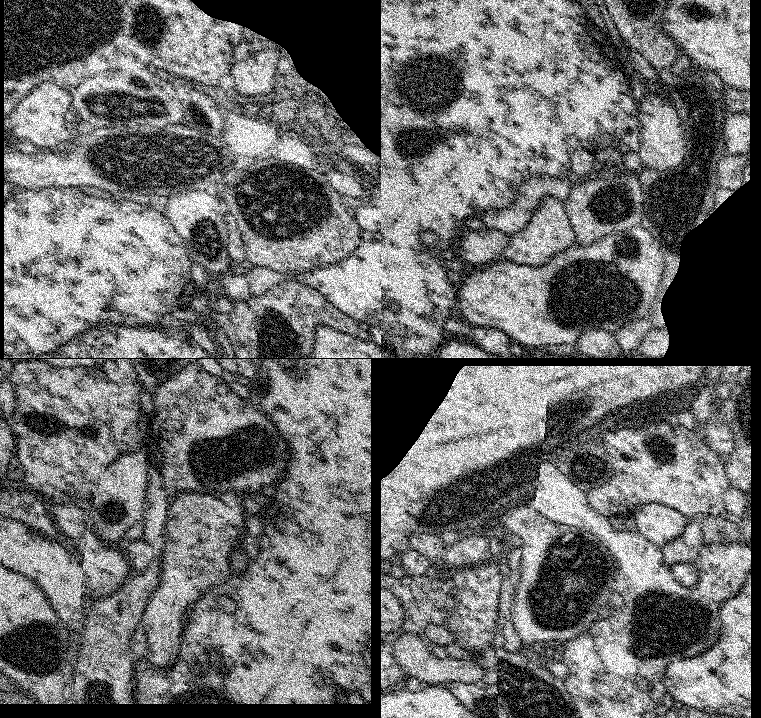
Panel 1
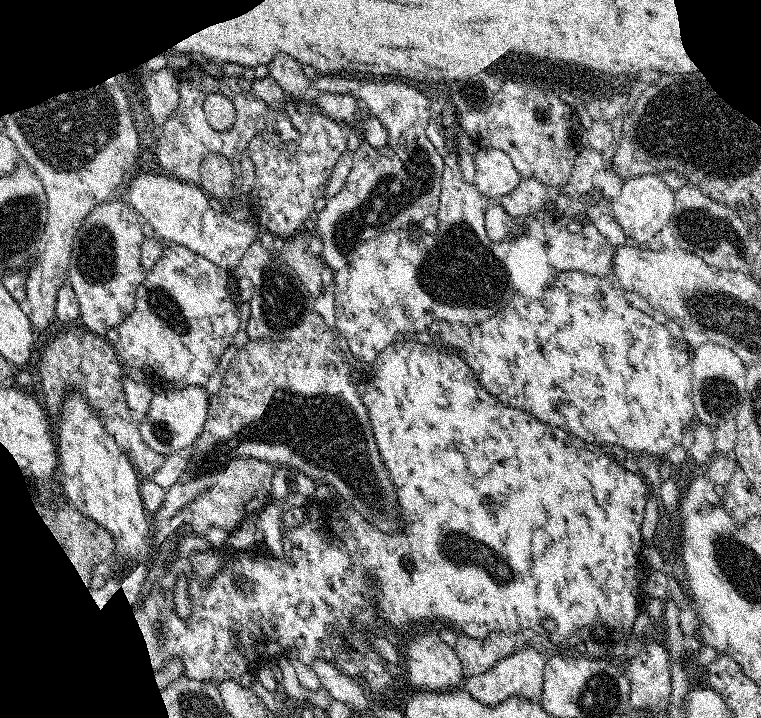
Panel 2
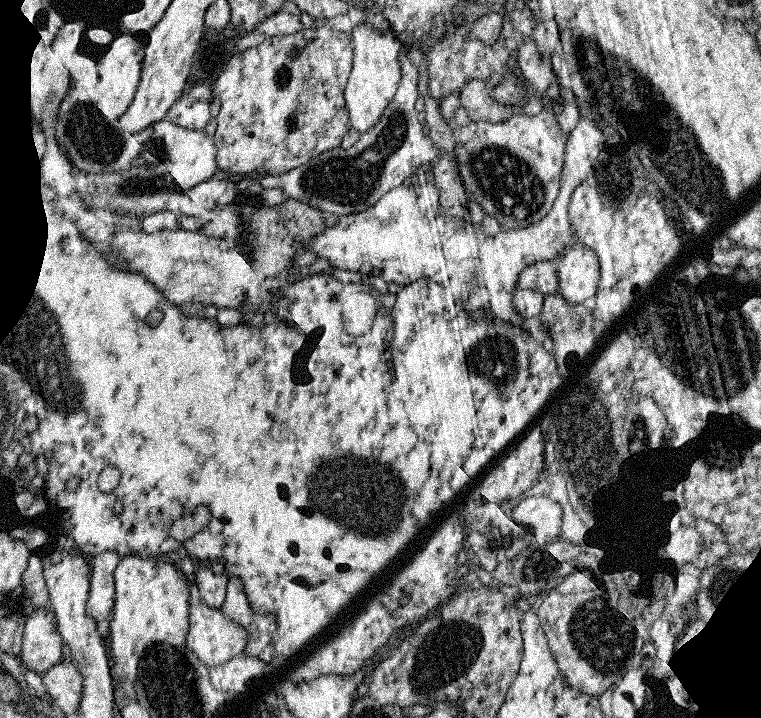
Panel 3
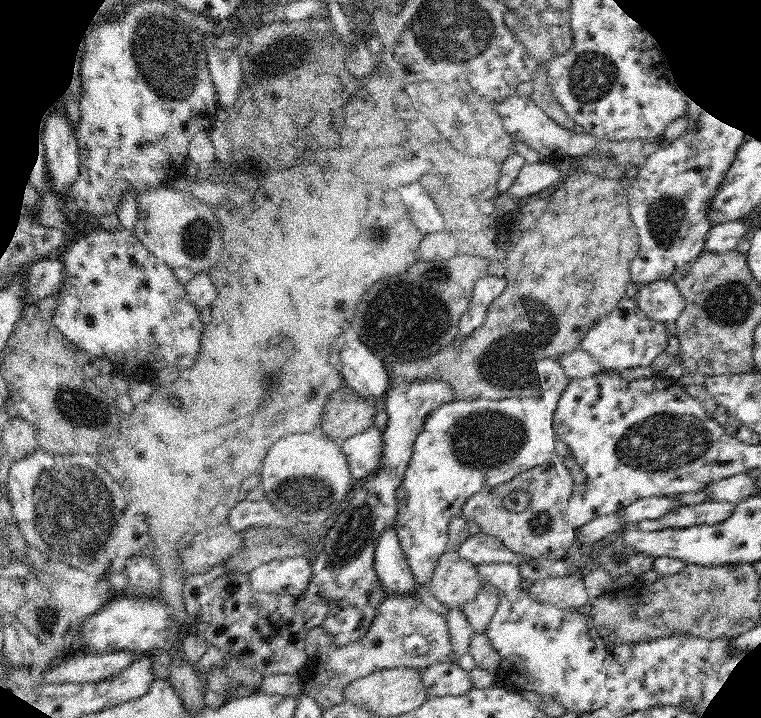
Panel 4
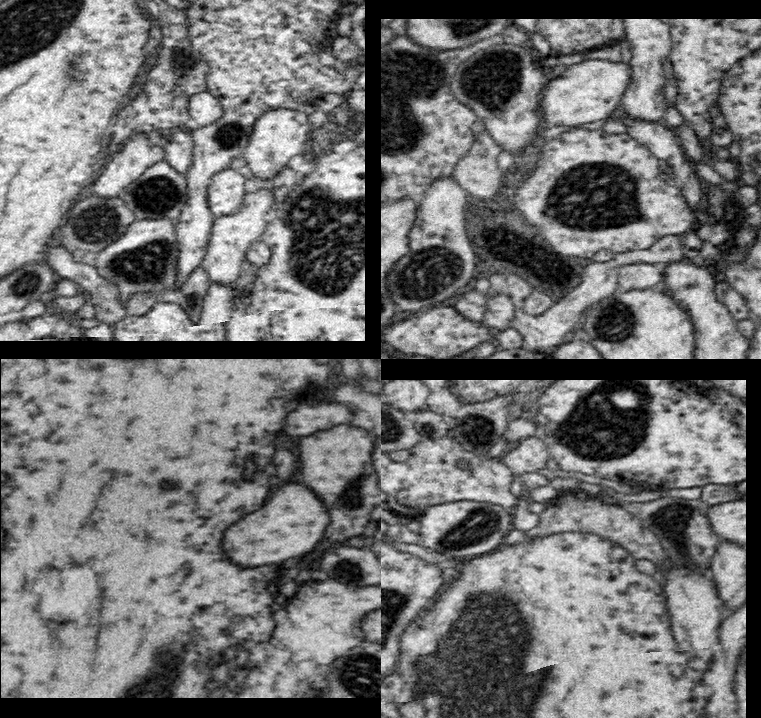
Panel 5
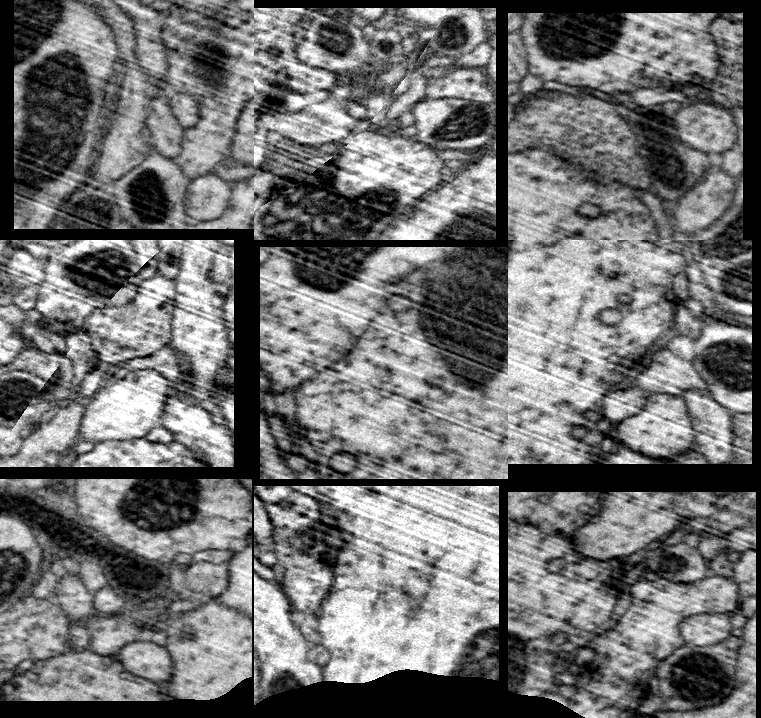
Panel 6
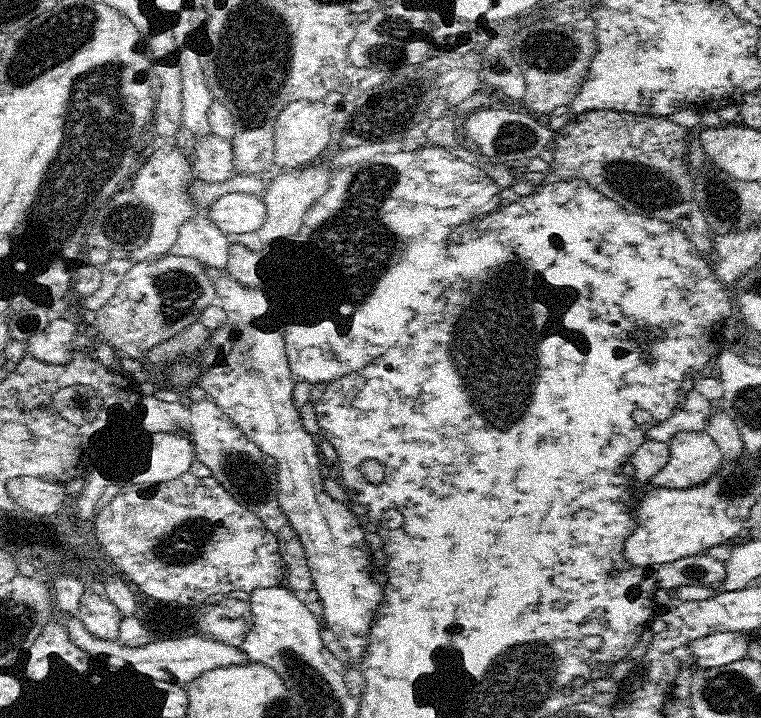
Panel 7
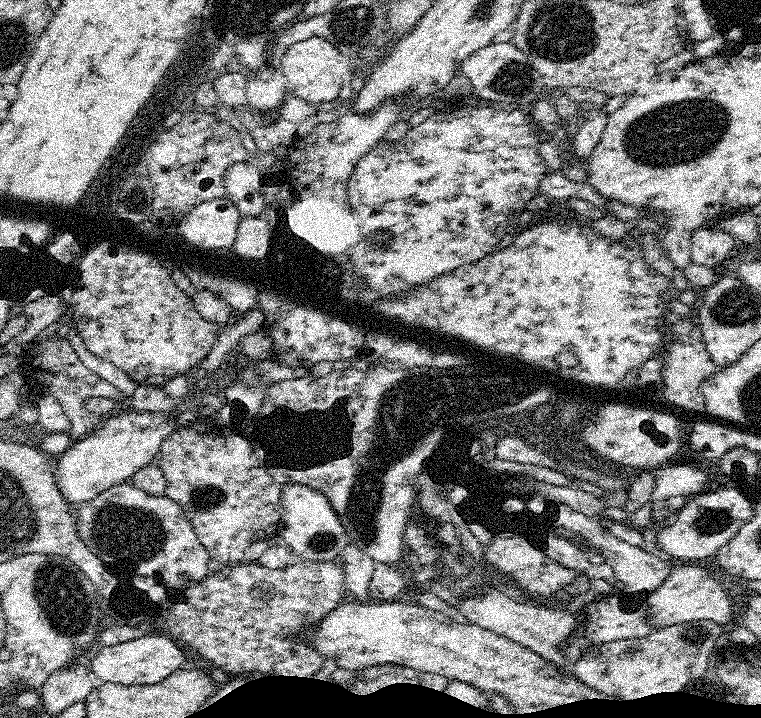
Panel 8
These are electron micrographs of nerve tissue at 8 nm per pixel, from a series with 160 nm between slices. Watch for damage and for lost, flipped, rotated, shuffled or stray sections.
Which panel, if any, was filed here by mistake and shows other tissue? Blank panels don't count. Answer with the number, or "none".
4

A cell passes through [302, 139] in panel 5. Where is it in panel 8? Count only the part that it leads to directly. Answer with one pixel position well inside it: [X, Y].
[314, 68]

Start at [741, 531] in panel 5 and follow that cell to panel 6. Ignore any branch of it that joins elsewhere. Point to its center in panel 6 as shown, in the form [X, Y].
[705, 126]

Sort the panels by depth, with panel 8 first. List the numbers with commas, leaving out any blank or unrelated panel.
8, 2, 1, 3, 7, 6, 5

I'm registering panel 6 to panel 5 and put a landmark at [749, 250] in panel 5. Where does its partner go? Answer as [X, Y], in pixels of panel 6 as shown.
[319, 573]

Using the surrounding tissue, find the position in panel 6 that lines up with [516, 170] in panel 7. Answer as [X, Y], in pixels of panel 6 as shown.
[471, 149]

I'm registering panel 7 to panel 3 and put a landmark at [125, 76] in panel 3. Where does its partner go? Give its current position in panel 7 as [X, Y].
[223, 690]

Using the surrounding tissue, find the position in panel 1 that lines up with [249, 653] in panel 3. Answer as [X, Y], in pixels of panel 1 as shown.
[566, 220]

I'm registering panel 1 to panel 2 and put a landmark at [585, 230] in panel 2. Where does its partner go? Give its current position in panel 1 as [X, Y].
[8, 155]

